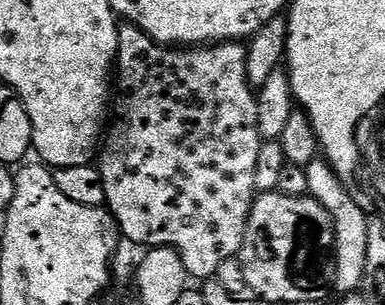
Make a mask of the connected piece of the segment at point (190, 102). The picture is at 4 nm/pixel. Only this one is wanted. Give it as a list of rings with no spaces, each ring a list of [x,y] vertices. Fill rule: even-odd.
[[[131,25],[119,28],[120,40],[114,64],[114,102],[110,107],[110,122],[102,135],[98,148],[98,166],[102,173],[102,185],[106,185],[106,207],[116,219],[119,234],[143,249],[174,247],[180,252],[182,265],[193,280],[213,278],[222,261],[235,259],[244,244],[248,215],[252,211],[252,200],[258,192],[254,185],[254,168],[258,166],[258,149],[262,142],[258,129],[258,105],[256,91],[246,77],[245,44],[240,41],[214,43],[211,45],[161,45],[146,33]]]

